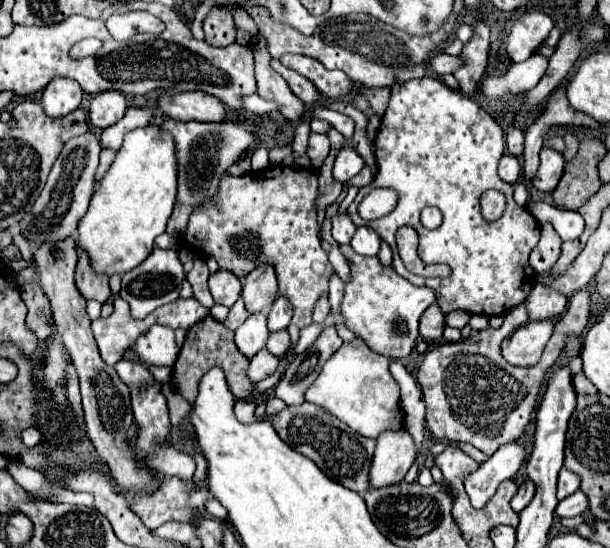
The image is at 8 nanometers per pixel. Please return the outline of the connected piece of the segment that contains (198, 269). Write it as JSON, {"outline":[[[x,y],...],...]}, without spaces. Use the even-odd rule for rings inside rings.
{"outline":[[[196,259],[194,266],[190,273],[188,273],[188,283],[192,285],[192,291],[194,291],[194,297],[200,301],[200,305],[204,305],[206,309],[212,309],[214,301],[212,301],[212,295],[210,295],[208,278],[210,272],[206,261],[204,259]]]}

